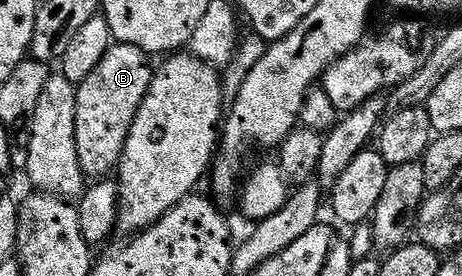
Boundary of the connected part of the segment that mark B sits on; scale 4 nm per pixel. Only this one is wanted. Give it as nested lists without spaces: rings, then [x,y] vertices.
[[[111,44],[109,51],[100,59],[96,71],[88,75],[81,85],[77,86],[76,95],[76,151],[80,155],[80,167],[82,173],[88,179],[106,179],[117,170],[122,152],[128,139],[128,131],[132,131],[132,123],[148,95],[150,81],[153,79],[155,70],[150,69],[151,58],[140,47]]]

